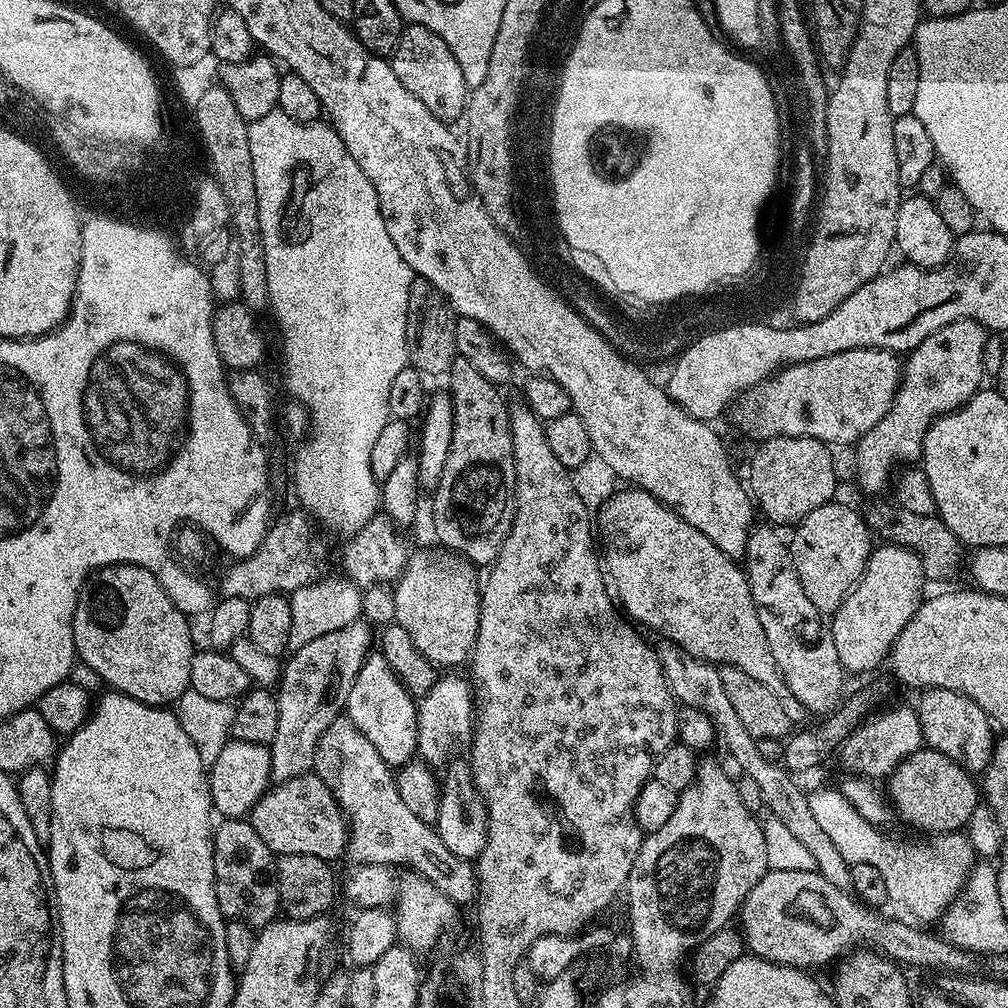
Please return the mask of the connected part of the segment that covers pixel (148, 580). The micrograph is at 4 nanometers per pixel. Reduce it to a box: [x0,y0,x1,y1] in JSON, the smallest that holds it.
[72,564,194,706]

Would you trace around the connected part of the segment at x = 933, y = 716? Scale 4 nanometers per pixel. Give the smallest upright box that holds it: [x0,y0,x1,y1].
[914,688,994,773]

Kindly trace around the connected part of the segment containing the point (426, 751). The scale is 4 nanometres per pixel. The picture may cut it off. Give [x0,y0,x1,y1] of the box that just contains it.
[416,674,474,766]

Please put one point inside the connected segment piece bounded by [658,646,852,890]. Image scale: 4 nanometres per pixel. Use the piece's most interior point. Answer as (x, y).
(695, 683)

